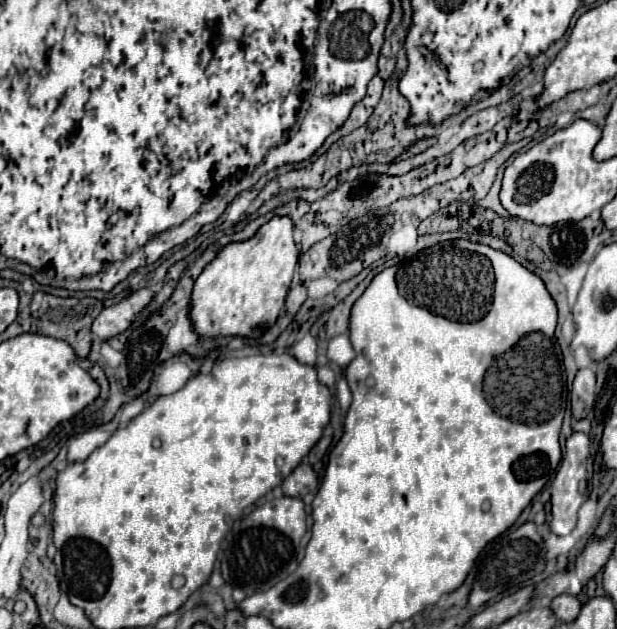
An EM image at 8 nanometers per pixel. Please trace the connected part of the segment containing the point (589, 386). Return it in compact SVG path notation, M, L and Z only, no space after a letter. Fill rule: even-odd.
M580 369L574 387L572 387L572 415L576 419L586 417L594 403L594 371L592 369Z

